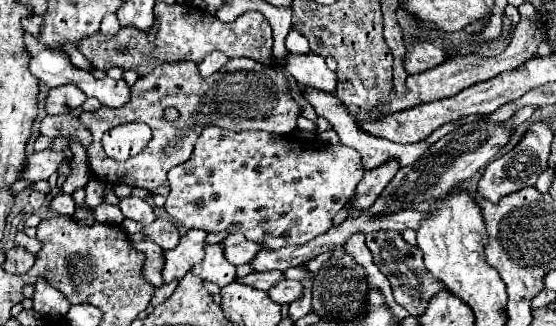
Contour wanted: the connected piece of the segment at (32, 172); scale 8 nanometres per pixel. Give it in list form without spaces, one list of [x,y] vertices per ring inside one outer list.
[[[42,150],[42,152],[34,152],[26,156],[26,164],[20,170],[20,178],[28,180],[28,182],[38,182],[38,180],[48,180],[58,164],[66,158],[72,158],[72,152],[66,150],[62,154],[58,152],[50,152],[50,150]]]

